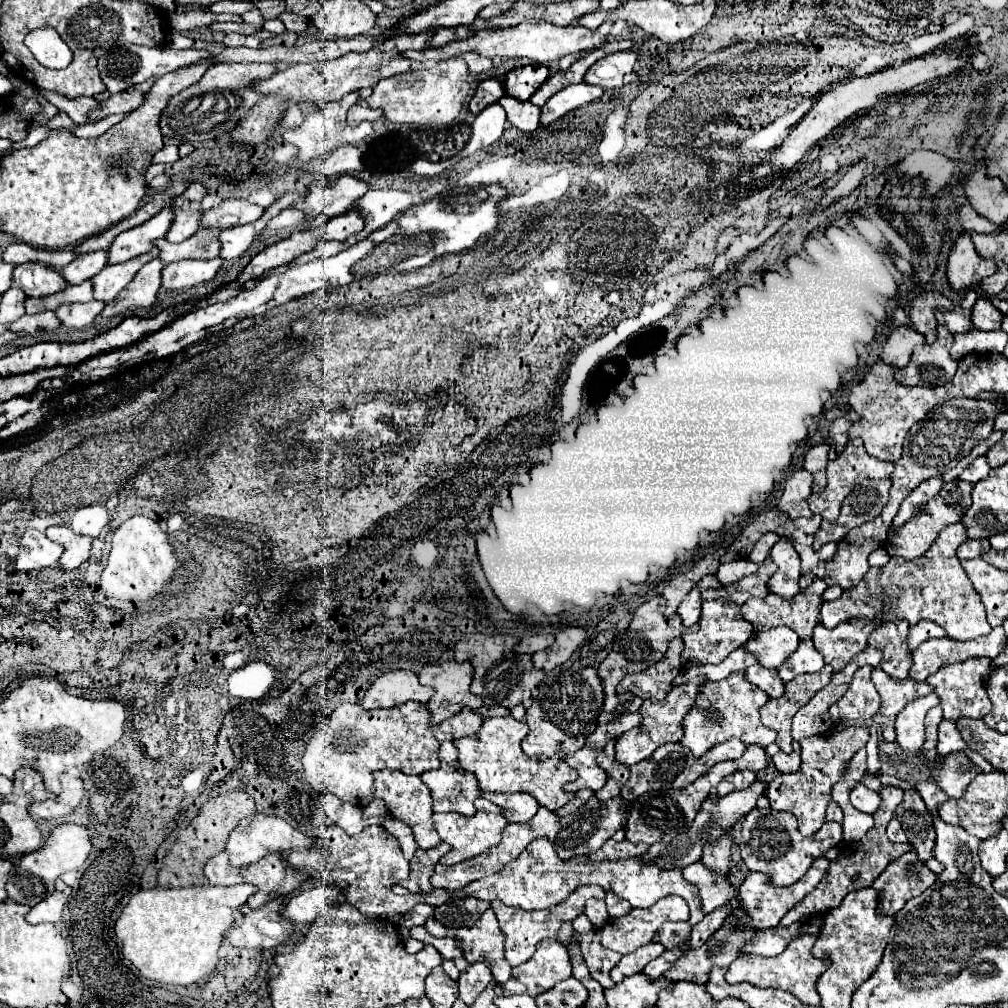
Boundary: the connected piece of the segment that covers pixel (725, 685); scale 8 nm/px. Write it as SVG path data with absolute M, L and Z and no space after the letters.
M733 673L729 679L715 681L715 683L705 683L701 685L701 691L695 697L695 705L683 719L683 739L681 745L689 747L693 755L703 755L707 753L713 745L723 743L725 739L737 737L745 745L759 745L767 747L769 743L775 743L777 733L761 723L759 709L769 701L769 697L759 689L753 687L745 679L745 673Z

